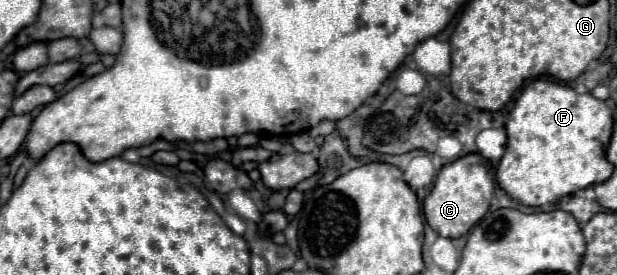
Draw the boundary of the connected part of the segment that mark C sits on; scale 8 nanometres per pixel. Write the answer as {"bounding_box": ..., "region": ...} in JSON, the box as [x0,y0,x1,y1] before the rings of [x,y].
{"bounding_box":[423,153,493,237],"region":[[[479,153],[463,155],[457,161],[451,161],[441,167],[431,193],[423,201],[425,219],[429,227],[437,231],[441,237],[461,237],[489,211],[493,191],[493,171],[485,157],[481,157]]]}

